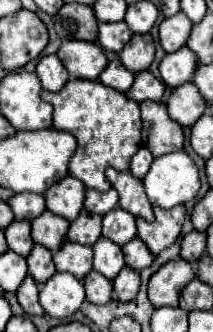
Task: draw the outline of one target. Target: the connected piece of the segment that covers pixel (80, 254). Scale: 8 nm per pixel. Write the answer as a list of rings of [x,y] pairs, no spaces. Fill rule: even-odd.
[[[65,241],[63,247],[53,253],[53,261],[57,271],[67,271],[83,279],[93,267],[93,249],[81,243]]]

